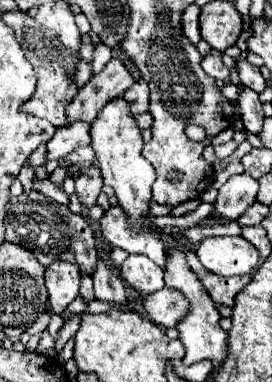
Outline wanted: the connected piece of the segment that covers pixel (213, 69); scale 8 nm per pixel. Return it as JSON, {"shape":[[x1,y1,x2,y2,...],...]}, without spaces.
{"shape":[[204,56,202,68,204,68,206,74,210,74,210,76,216,78,216,80,218,80,218,78,220,78,220,80,228,80,228,76,230,76,230,70,222,64,220,56]]}

